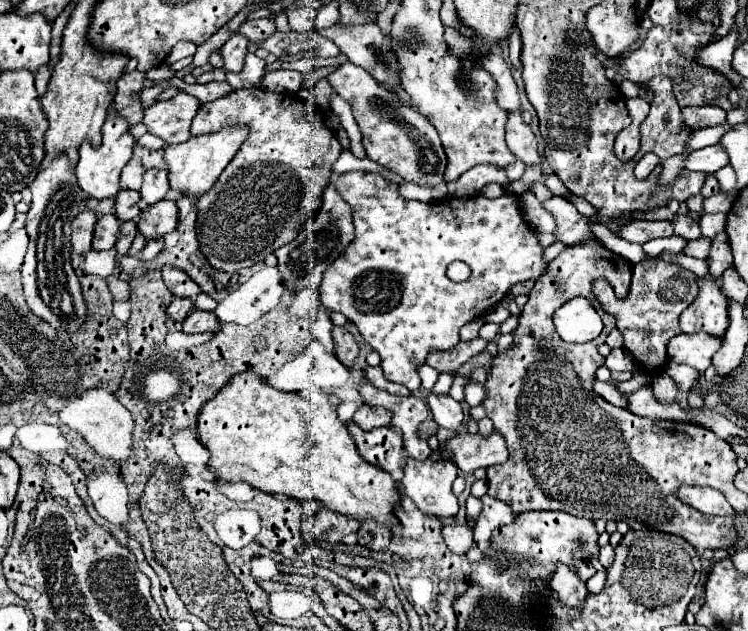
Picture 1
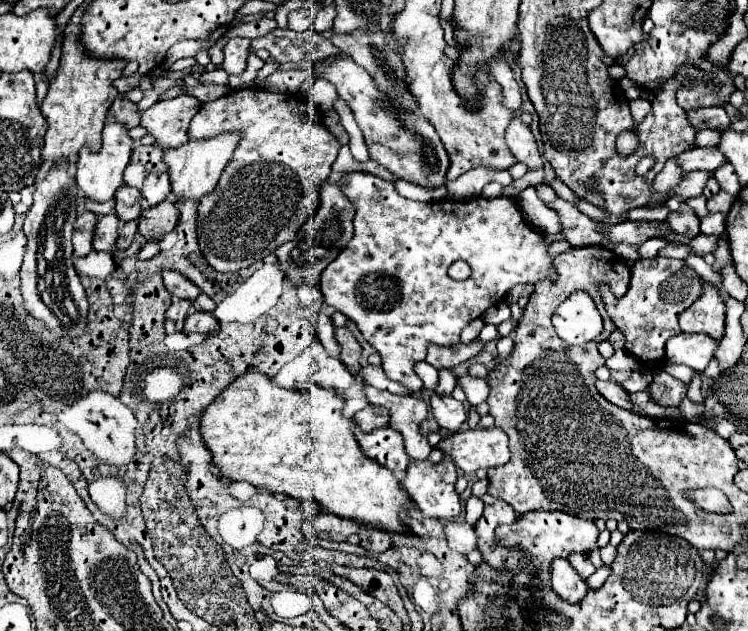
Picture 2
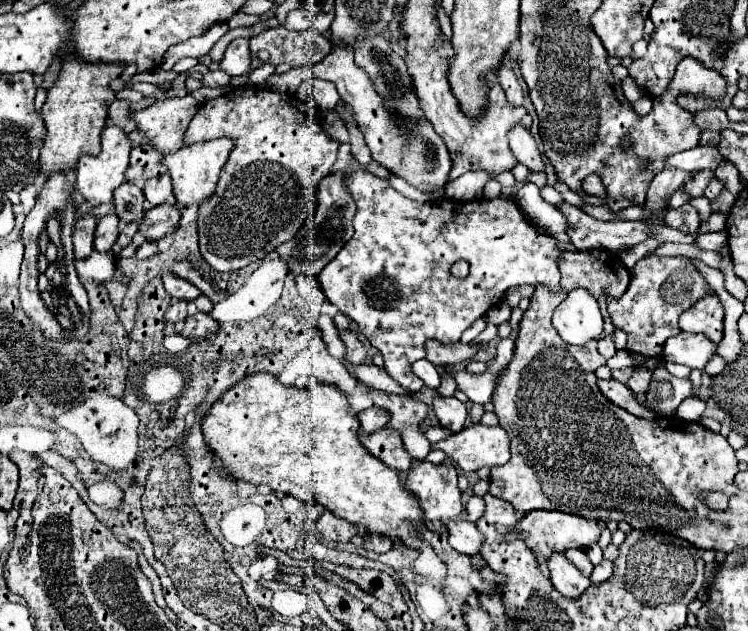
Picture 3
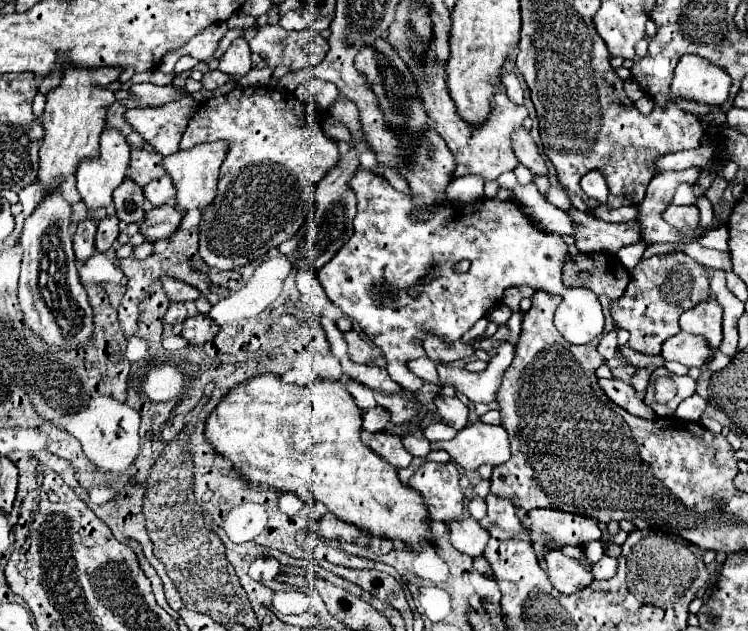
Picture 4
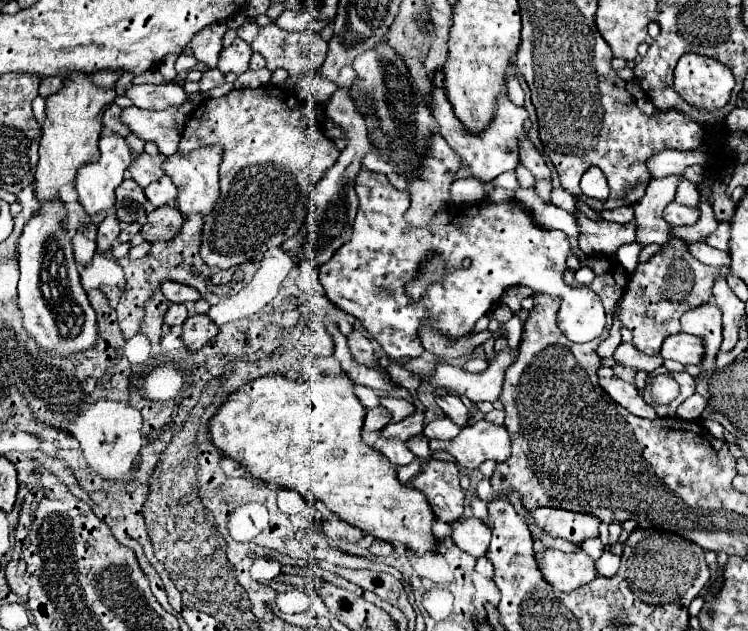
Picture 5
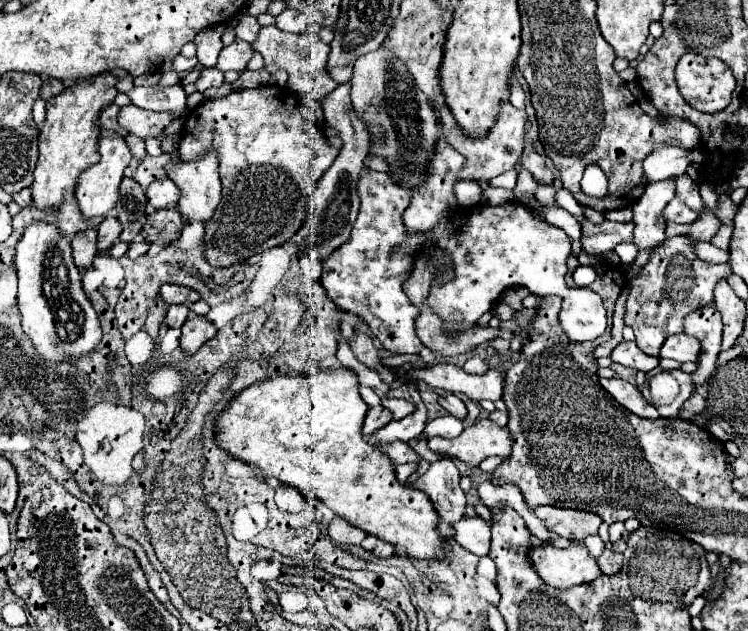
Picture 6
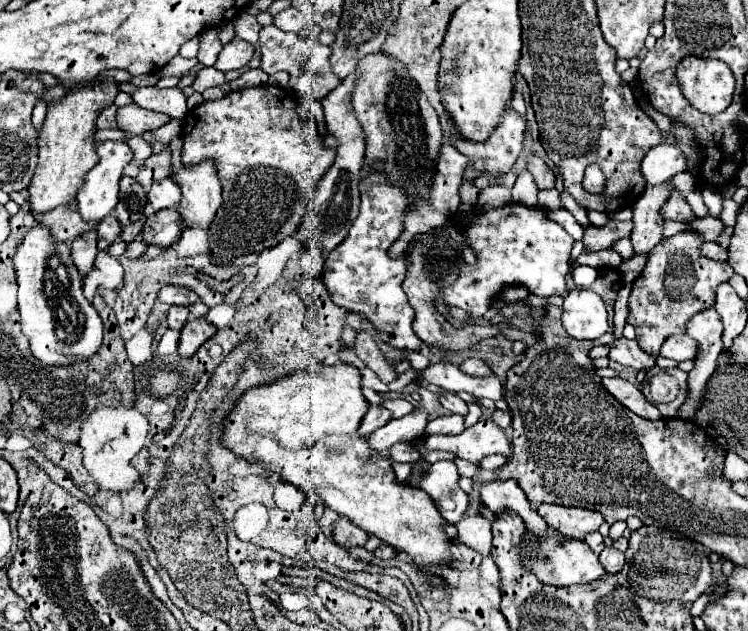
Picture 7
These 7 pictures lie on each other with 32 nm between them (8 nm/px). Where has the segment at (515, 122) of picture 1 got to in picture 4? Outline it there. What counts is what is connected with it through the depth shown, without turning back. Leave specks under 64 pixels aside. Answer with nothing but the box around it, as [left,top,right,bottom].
[512,128,548,176]

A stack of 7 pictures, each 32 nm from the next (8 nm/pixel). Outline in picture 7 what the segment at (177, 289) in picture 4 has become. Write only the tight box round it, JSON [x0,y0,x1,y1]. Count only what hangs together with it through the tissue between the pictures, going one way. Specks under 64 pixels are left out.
[158,286,198,306]

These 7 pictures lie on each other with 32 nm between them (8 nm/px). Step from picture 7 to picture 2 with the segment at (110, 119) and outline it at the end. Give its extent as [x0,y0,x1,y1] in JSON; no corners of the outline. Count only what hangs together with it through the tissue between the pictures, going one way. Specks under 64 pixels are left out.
[110,98,138,130]

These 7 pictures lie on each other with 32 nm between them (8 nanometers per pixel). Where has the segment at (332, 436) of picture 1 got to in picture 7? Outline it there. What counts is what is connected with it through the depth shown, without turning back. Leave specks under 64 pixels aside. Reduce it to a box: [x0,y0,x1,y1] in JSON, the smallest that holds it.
[222,364,452,588]

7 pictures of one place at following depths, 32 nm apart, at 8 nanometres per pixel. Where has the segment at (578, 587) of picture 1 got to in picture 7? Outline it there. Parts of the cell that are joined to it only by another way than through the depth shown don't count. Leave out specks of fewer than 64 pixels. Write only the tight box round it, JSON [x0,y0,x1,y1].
[520,528,606,586]

